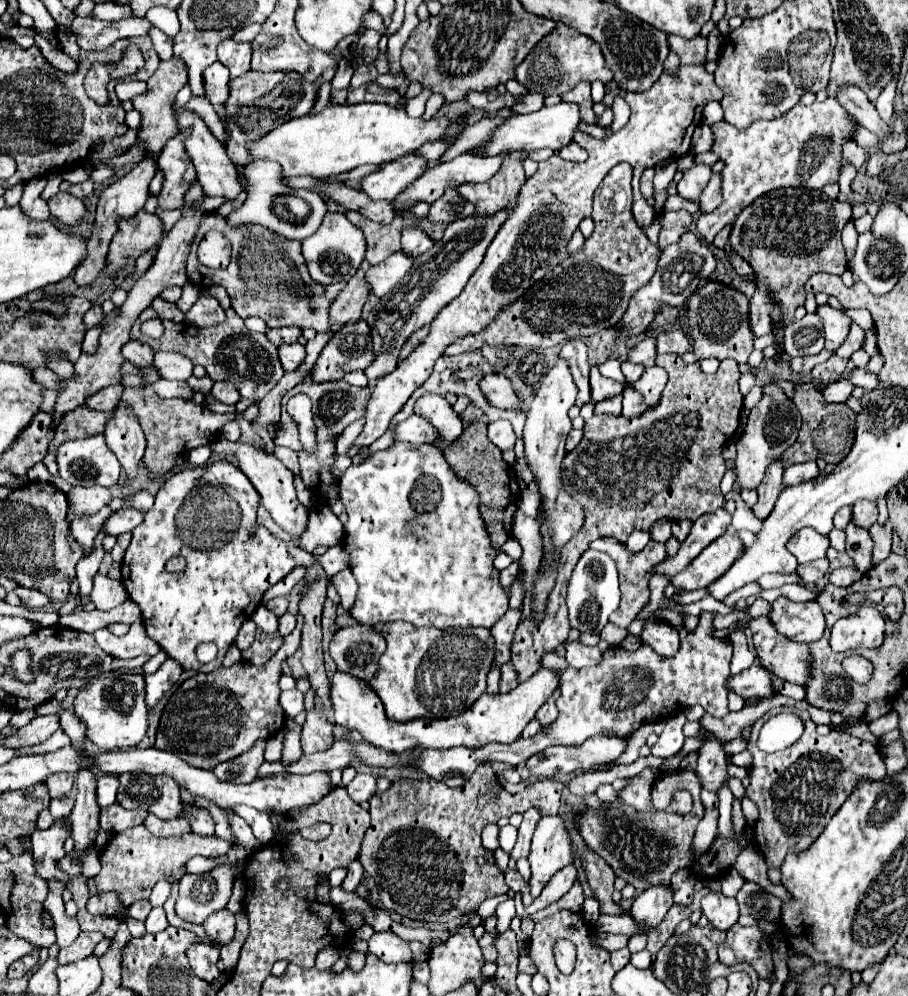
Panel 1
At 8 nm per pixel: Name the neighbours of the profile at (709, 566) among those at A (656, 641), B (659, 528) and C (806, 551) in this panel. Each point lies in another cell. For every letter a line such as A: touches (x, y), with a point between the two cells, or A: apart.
A: apart
B: apart
C: apart

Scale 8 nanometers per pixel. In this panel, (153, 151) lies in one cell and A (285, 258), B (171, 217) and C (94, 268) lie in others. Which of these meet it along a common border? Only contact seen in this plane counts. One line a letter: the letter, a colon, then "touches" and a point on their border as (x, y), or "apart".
A: apart
B: apart
C: touches (151, 158)

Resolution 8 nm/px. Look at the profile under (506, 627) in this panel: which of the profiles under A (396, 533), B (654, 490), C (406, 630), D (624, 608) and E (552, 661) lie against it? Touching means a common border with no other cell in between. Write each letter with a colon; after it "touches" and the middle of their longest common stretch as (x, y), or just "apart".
A: touches (500, 618)
B: touches (511, 642)
C: touches (493, 647)
D: apart
E: apart

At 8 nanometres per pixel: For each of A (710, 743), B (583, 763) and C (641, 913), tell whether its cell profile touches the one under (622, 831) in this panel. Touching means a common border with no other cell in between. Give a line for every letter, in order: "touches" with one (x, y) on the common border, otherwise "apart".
A: touches (698, 779)
B: apart
C: touches (653, 885)

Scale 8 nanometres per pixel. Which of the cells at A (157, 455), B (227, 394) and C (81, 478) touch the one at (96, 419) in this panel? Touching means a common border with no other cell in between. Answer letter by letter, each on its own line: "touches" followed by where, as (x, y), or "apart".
A: apart
B: apart
C: touches (67, 441)

